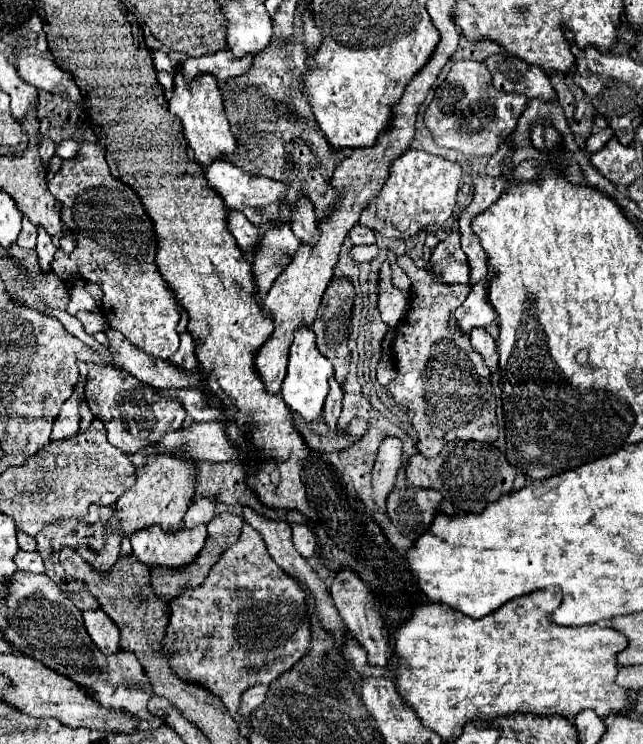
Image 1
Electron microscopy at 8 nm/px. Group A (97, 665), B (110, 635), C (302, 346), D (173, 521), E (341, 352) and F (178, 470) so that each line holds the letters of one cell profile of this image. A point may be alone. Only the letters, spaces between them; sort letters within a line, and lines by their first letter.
A
B
C
D F
E

